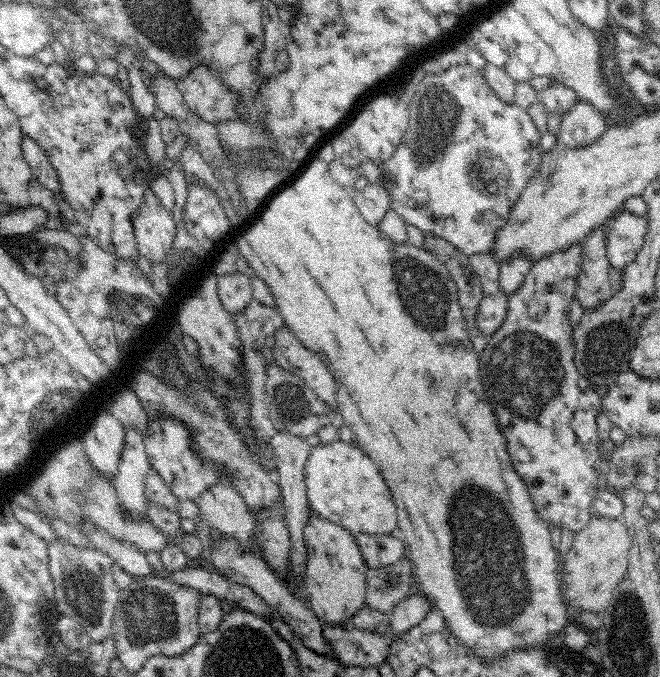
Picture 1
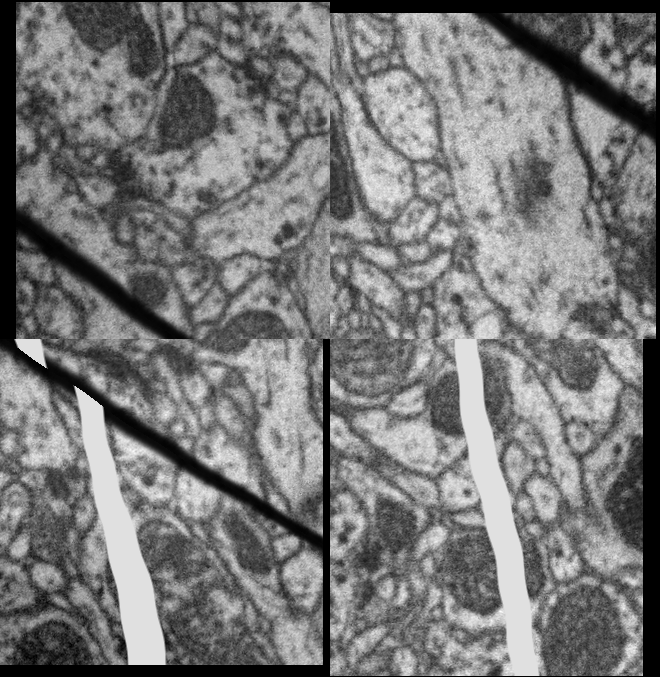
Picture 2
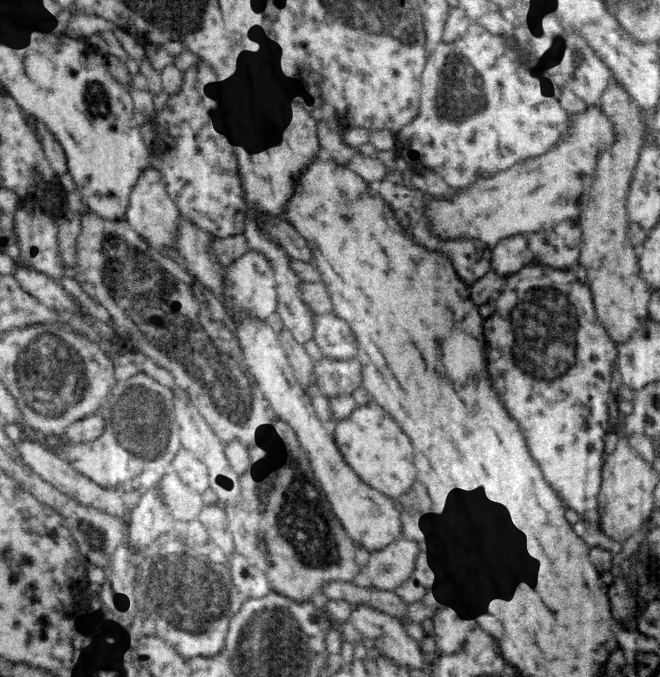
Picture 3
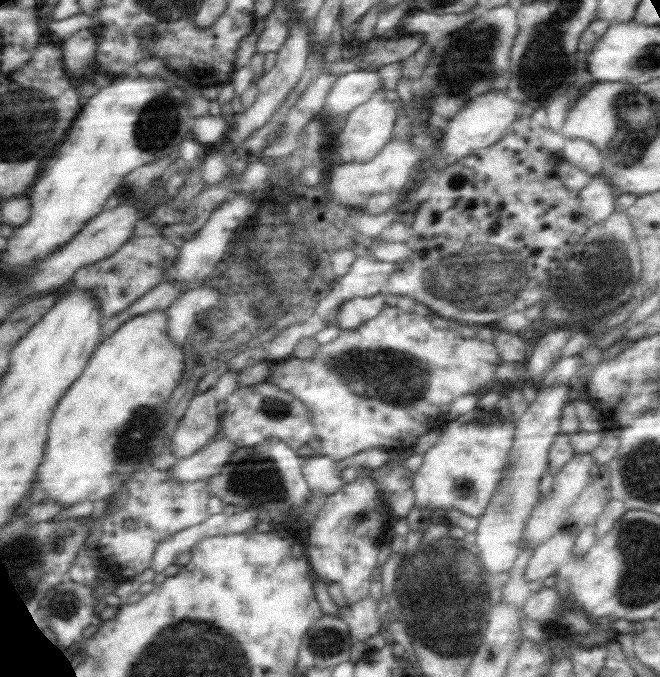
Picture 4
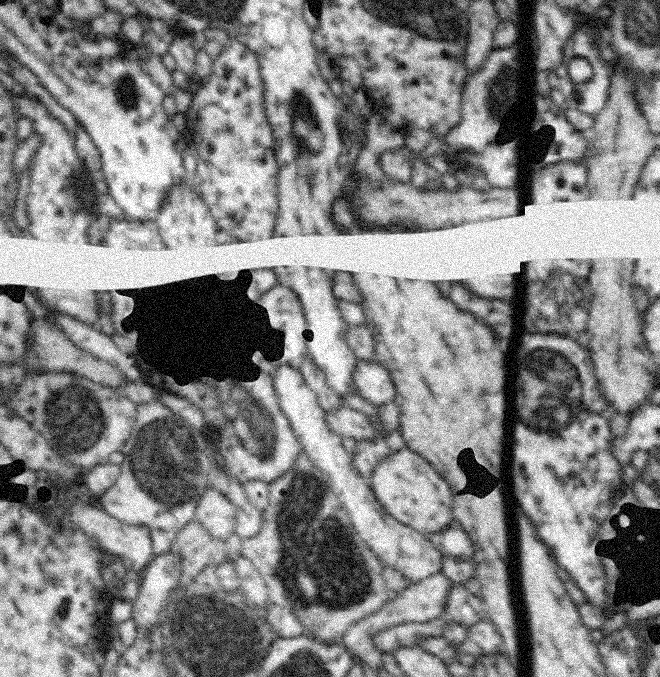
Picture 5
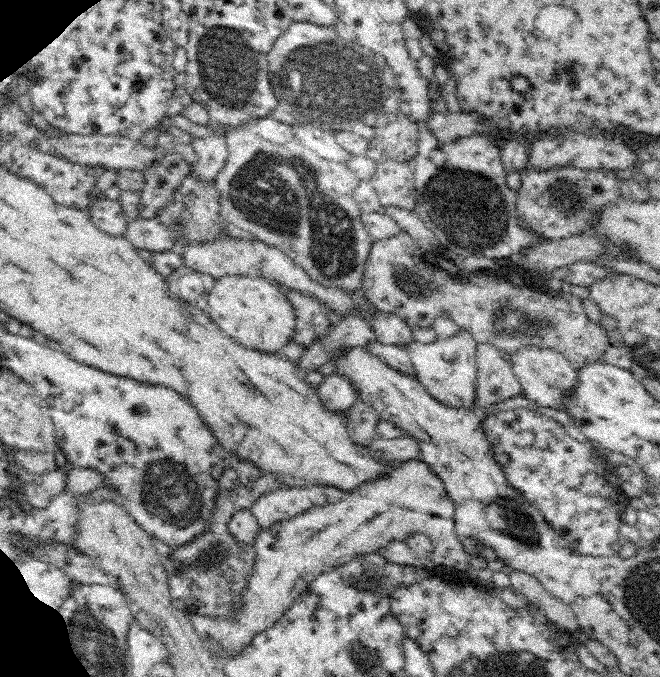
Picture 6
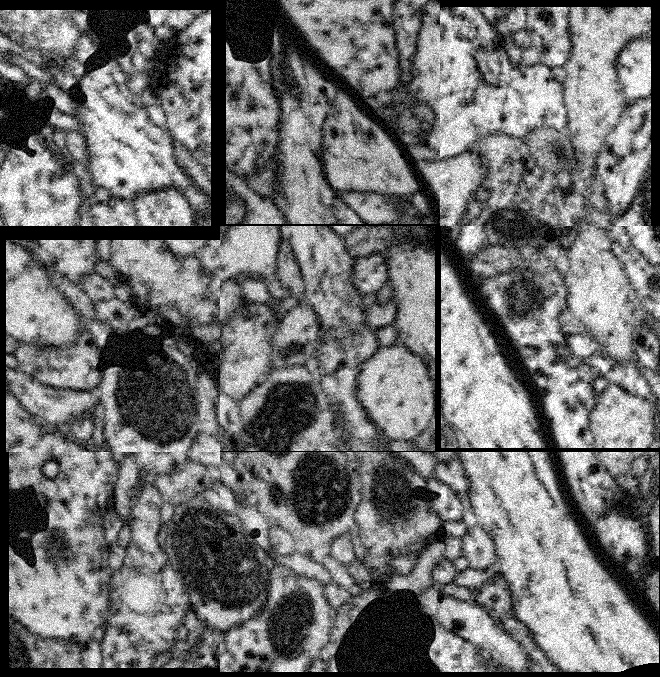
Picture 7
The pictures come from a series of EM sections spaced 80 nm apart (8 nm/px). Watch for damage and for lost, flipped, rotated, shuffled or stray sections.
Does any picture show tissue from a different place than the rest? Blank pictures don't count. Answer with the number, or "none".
4

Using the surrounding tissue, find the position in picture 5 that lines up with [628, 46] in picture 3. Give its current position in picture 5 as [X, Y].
[633, 66]

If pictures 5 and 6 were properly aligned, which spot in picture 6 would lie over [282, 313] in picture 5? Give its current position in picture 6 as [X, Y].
[447, 385]

